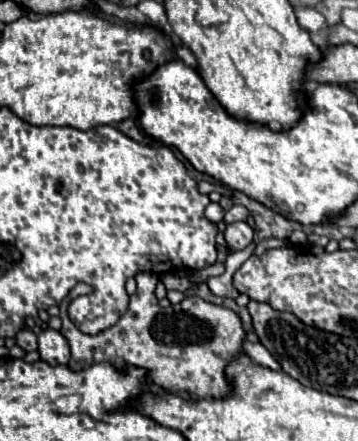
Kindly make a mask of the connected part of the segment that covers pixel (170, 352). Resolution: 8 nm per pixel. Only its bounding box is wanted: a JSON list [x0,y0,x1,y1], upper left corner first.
[60,273,246,399]

